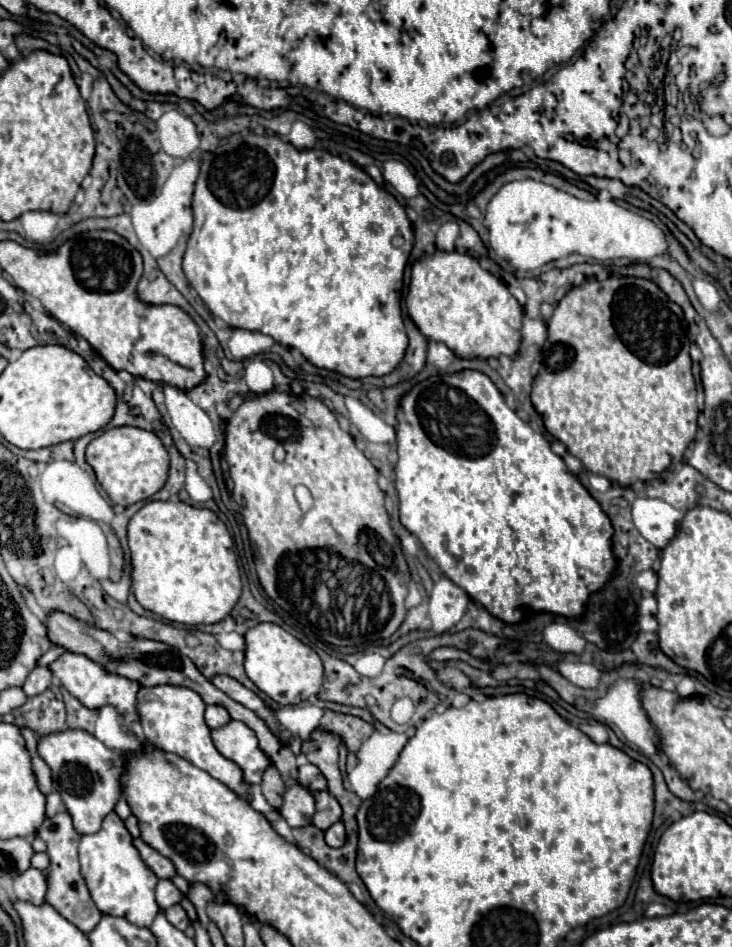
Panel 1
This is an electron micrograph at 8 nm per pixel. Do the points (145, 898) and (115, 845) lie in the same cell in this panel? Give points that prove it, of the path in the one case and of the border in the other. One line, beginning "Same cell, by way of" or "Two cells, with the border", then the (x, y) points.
Same cell, by way of (135, 872)

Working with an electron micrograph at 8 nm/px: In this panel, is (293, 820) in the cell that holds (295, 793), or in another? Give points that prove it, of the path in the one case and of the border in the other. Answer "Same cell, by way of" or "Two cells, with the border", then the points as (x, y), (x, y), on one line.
Same cell, by way of (287, 806)

